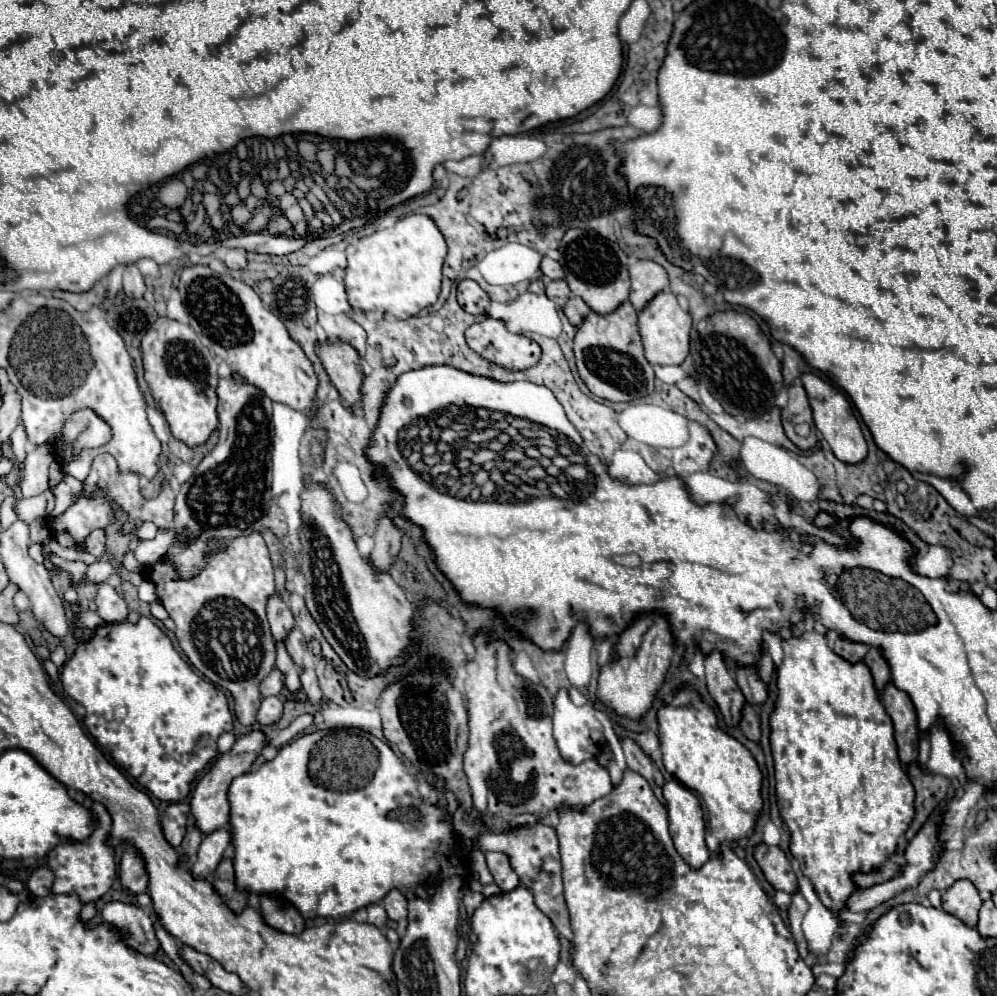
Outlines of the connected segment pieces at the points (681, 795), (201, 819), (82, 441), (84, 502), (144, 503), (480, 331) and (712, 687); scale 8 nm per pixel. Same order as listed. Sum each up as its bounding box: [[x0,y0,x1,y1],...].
[[663,779,709,869],[189,731,265,835],[63,409,111,453],[53,497,115,541],[83,453,175,535],[465,317,541,369],[705,653,745,727]]

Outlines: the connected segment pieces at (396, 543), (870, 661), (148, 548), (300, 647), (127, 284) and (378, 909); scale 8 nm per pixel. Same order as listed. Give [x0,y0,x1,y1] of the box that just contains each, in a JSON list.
[[371,519,401,571],[863,647,889,695],[133,531,175,565],[285,631,305,671],[123,265,145,299],[367,903,387,931]]

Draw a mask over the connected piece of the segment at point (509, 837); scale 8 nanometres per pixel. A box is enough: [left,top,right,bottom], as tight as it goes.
[475,823,571,941]

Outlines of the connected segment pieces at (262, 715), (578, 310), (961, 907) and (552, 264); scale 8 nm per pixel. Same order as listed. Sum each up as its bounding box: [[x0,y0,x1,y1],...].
[[257,697,283,725],[563,297,591,327],[941,881,981,927],[541,257,565,281]]

